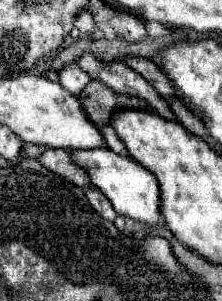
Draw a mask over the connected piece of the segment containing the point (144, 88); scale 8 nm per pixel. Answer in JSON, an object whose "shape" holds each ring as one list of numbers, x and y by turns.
{"shape":[[85,53,77,65,89,73,91,79,99,79,101,83,105,83,107,87,111,87,115,93,123,93,123,95,135,95,143,101,149,103,151,109,155,109,163,119,169,121,177,121,175,113,171,111,171,105,155,91,155,87,151,87,151,83,147,83,137,71,133,71,131,67,127,67,123,61,115,61,111,65,99,63,95,59,95,55]]}

